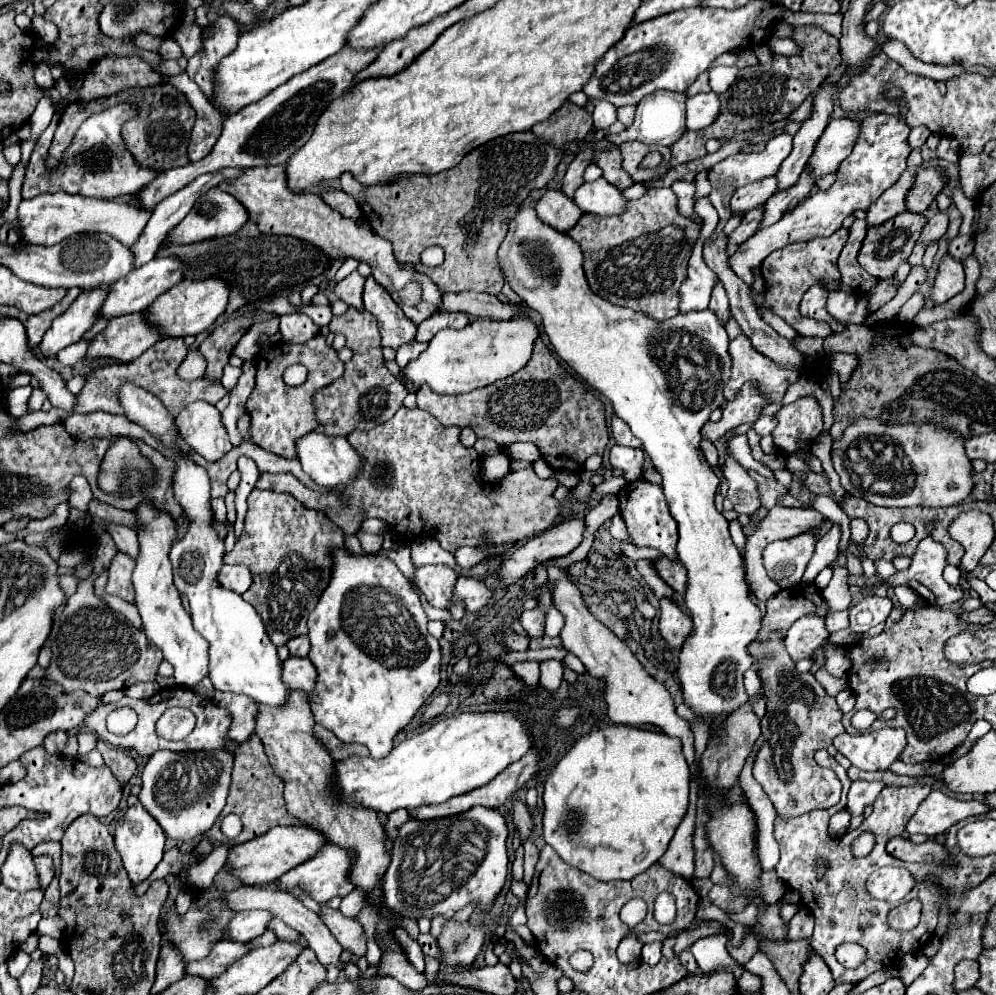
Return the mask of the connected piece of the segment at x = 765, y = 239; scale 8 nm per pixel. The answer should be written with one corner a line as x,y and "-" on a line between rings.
870,115
860,123
860,133
852,153
844,159
838,167
836,183
828,191
818,191
810,195
804,203
794,207
788,215
784,215
772,227
766,227
746,239
738,251
728,259
732,271
746,283
752,283
752,271
762,265
762,261
776,249
794,243
794,241
808,241
816,237
828,237
836,229
842,227
842,221
852,215
856,209
868,209
890,185
898,181
898,177
906,169
906,157
910,155
908,145
910,127
906,127
904,119
894,115

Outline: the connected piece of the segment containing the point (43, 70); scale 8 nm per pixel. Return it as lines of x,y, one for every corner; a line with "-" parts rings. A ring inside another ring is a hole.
45,63
36,65
34,69
34,78
42,87
51,88
54,86
54,79
51,75
50,68
-
50,81
50,82
49,82

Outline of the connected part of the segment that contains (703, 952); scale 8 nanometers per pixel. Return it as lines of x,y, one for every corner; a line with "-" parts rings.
726,935
698,939
692,945
692,953
694,953
702,973
710,973
712,969
716,971
720,967
734,967
734,965
739,964
728,953
728,939
726,939

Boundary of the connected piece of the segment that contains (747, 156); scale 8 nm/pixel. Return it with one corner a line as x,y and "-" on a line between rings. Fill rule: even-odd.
782,133
766,143
766,147
758,153
736,153
726,157
724,161
716,163
708,169
708,179
712,185
728,185
734,191
762,181
770,175
774,175
780,167
780,163
790,155
792,151
792,135

